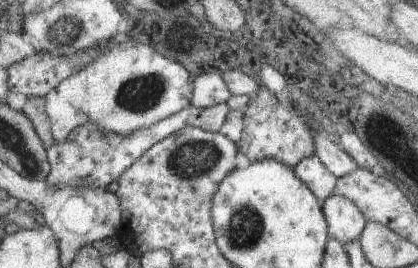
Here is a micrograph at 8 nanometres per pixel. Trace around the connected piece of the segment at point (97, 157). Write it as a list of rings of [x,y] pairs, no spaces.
[[[220,103],[210,108],[198,108],[191,104],[187,109],[173,117],[126,136],[109,134],[96,123],[86,123],[75,128],[68,137],[68,141],[57,142],[47,149],[47,157],[51,164],[51,171],[47,180],[52,185],[63,187],[104,188],[112,183],[115,175],[122,175],[126,170],[132,168],[132,165],[156,143],[189,126],[201,128],[208,132],[220,132],[230,113],[231,109],[226,103]]]

